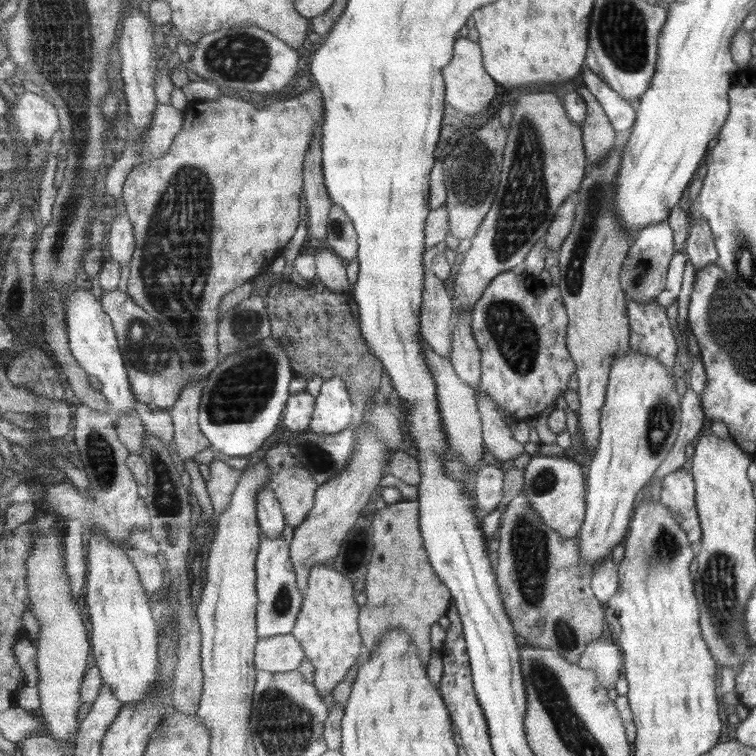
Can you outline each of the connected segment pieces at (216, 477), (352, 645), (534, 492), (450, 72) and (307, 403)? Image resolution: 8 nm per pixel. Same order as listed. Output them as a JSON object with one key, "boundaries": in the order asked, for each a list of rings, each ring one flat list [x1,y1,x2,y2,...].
{"boundaries":[[[217,456,209,465,211,479,208,482,208,493,217,516,222,515,231,504,233,493,238,487,243,470,235,470,229,464,225,464,225,457]],[[318,564,311,569,310,584,302,612,295,625,295,638,302,644,306,658,315,665,314,685,328,698,332,690,345,680,349,669,359,662,365,644,360,632,360,610,353,594,351,578,333,570,331,565]],[[563,456,533,457,524,472,523,493,547,526,567,539,577,538,586,510,586,484,583,484,583,474,575,462,565,460]],[[464,34,456,40,454,59,444,68,443,76,446,80,446,102,458,111,463,110,466,114,479,114,492,107,491,104,497,106,499,84,491,78,485,68,482,46,478,42,469,40]],[[300,391,292,396,283,413,282,422,291,432,303,432,310,430,310,422,313,420,316,408,316,398,309,392]]]}

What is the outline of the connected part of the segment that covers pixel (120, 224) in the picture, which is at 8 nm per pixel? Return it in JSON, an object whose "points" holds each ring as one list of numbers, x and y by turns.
{"points":[[127,211,114,217,108,235,111,258,130,265,136,252,136,230]]}

